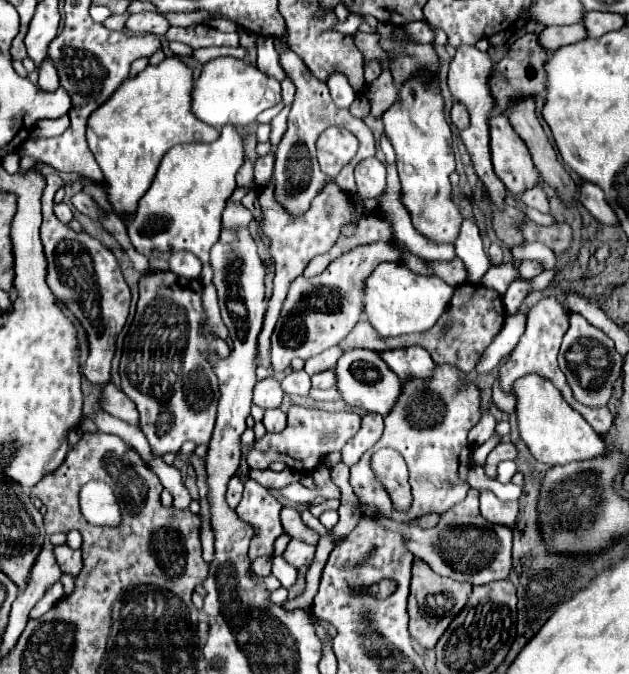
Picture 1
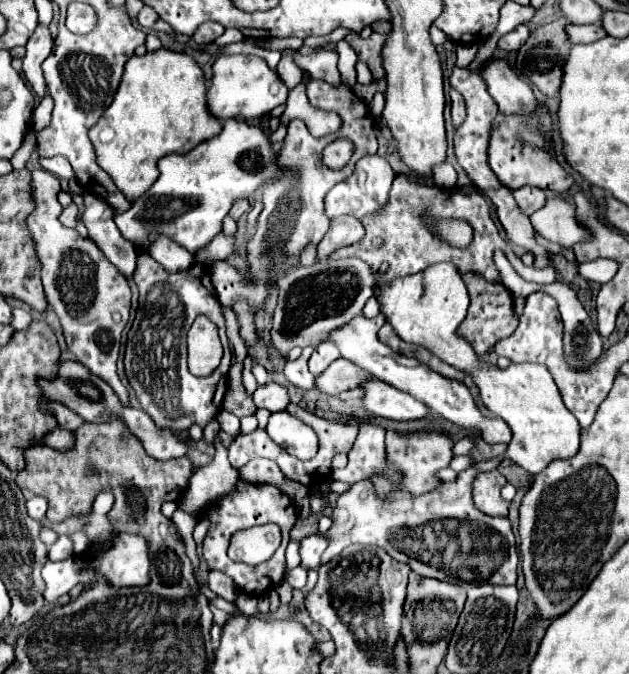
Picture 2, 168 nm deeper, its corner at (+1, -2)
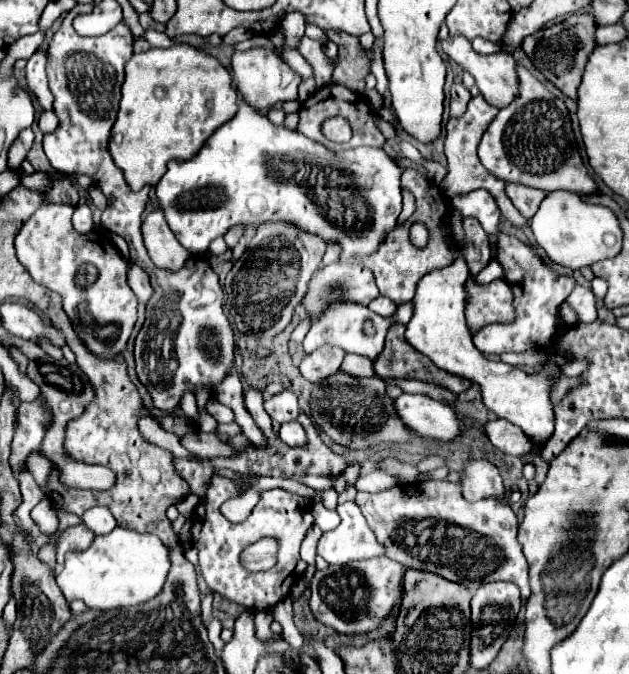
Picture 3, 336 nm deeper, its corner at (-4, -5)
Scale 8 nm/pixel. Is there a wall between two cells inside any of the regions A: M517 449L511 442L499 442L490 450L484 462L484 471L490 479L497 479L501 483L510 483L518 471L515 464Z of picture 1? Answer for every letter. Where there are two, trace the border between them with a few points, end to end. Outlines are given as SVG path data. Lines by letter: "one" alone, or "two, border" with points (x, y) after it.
A: two, border (514, 461), (511, 459), (502, 460), (495, 469), (497, 478)

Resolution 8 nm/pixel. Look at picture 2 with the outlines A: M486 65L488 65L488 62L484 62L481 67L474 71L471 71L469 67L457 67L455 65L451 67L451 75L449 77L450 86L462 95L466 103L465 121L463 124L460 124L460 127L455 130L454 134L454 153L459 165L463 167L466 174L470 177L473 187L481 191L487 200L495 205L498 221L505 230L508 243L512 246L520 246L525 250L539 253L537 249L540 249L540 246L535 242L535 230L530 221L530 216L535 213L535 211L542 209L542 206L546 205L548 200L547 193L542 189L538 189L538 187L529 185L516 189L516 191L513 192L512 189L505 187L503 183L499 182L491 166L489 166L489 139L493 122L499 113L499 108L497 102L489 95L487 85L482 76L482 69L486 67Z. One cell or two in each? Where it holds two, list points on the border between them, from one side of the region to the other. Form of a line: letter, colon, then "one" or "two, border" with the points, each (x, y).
A: two, border (513, 192), (514, 201), (529, 216)

